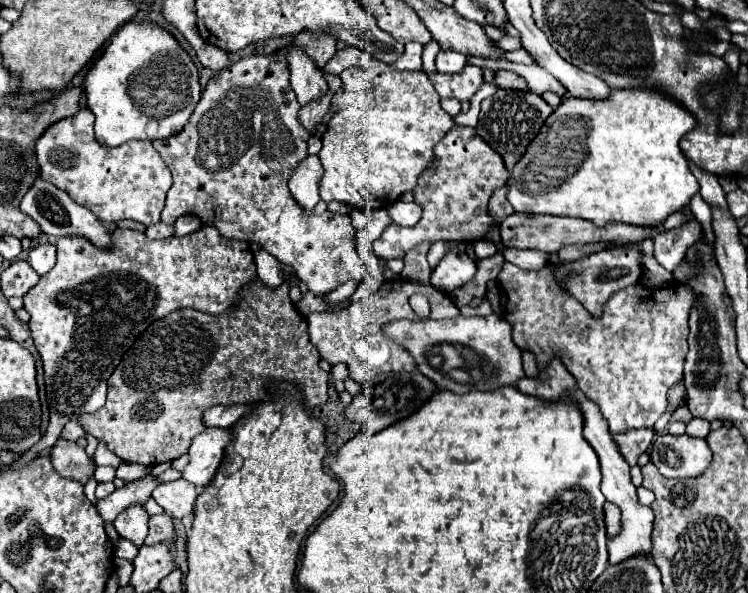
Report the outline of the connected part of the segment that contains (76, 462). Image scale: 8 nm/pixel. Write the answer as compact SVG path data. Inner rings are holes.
M58 438L56 444L52 446L50 460L52 460L52 466L58 474L62 474L64 478L76 480L80 484L86 484L88 476L94 470L84 448L80 448L76 442L62 440L62 438Z

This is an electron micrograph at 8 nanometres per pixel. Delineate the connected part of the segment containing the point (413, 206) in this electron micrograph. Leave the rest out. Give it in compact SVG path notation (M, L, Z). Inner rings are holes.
M394 202L392 206L386 208L390 218L400 224L400 226L414 226L414 222L418 222L422 218L422 210L416 202Z

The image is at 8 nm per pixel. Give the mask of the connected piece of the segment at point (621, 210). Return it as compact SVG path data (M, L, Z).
M620 90L612 92L608 100L566 98L548 116L520 162L516 162L510 180L506 182L508 202L520 212L578 216L598 228L612 222L644 228L660 226L672 212L682 210L698 192L698 182L678 146L680 138L694 126L696 120L688 110L656 90Z

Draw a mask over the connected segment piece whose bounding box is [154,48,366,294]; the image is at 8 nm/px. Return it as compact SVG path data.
M280 48L268 54L252 54L240 58L230 68L224 68L212 76L202 90L202 98L194 108L192 118L186 122L180 134L164 140L154 140L154 148L164 158L172 172L172 188L166 194L166 206L162 210L162 222L174 224L184 214L196 214L204 224L212 224L224 238L236 238L252 242L256 240L266 252L296 270L296 276L314 292L326 294L346 280L360 282L366 274L366 266L354 248L354 226L348 216L342 214L304 214L288 190L288 178L292 170L306 158L308 130L298 122L300 104L290 88L288 74L288 48Z

